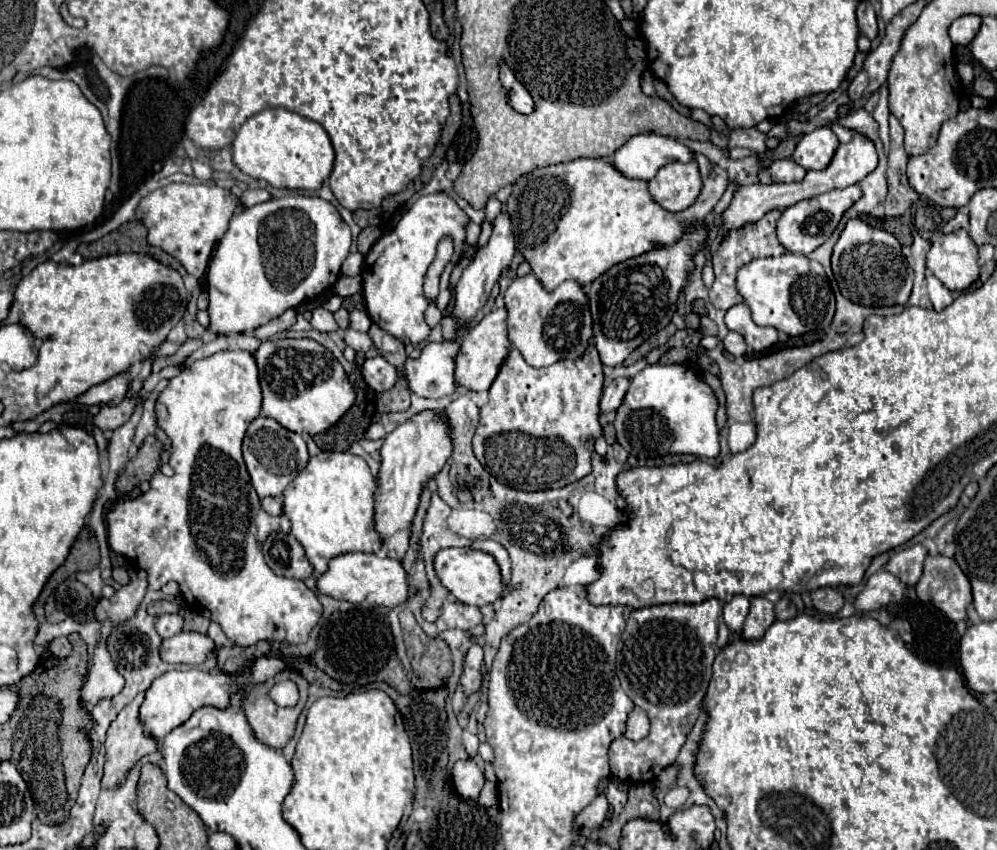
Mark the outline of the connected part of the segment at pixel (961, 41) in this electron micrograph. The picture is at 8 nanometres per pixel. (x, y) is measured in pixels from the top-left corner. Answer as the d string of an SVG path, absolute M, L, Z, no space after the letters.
M963 15L959 19L955 19L949 27L949 37L953 41L953 45L969 45L975 37L975 33L979 31L981 25L981 17L979 15Z

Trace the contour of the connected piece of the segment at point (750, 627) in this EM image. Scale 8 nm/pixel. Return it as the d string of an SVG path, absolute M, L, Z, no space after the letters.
M753 597L751 611L747 615L743 637L745 639L761 639L765 629L775 621L775 603L767 597Z

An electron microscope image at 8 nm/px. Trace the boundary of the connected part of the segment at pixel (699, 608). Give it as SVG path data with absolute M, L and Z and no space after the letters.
M707 599L697 605L653 605L631 611L617 647L617 677L629 699L647 711L651 731L639 743L629 739L615 739L611 743L611 773L617 779L651 783L661 771L675 763L679 749L701 713L699 707L711 681L721 611L723 605L719 599Z

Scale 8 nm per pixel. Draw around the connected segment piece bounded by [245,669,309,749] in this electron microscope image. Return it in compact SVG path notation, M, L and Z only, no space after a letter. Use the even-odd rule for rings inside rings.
M285 669L285 671L277 673L273 679L265 681L265 683L259 683L259 685L255 685L255 687L251 689L251 693L247 695L247 701L245 701L247 721L249 721L251 729L255 731L255 735L257 735L257 737L259 737L265 745L269 745L269 747L273 747L273 749L283 749L283 747L289 743L289 739L291 739L291 737L293 737L293 733L295 733L297 717L299 717L299 713L303 711L303 707L305 707L305 703L307 703L307 689L309 689L307 679L303 679L303 675L301 675L301 673L297 673L295 669ZM279 679L291 679L291 681L295 681L295 683L299 685L299 689L301 689L301 701L299 701L295 707L291 707L291 709L277 707L277 705L275 705L275 703L267 697L269 687L271 687L273 683L277 683Z

